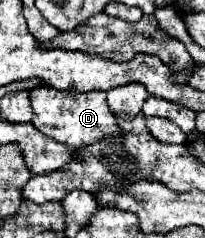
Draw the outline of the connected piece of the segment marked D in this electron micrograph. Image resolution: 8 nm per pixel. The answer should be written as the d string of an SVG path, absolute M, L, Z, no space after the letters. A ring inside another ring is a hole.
M35 86L29 90L31 106L33 106L33 122L39 132L45 136L71 146L79 148L85 144L93 144L109 134L119 134L117 122L107 106L105 92L85 92L85 94L65 94L63 90L53 90L51 86Z

